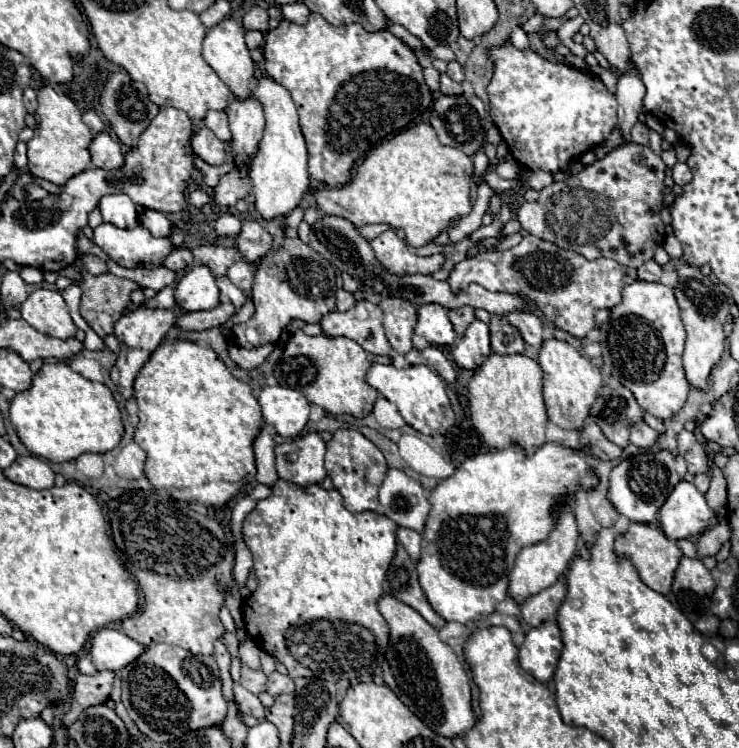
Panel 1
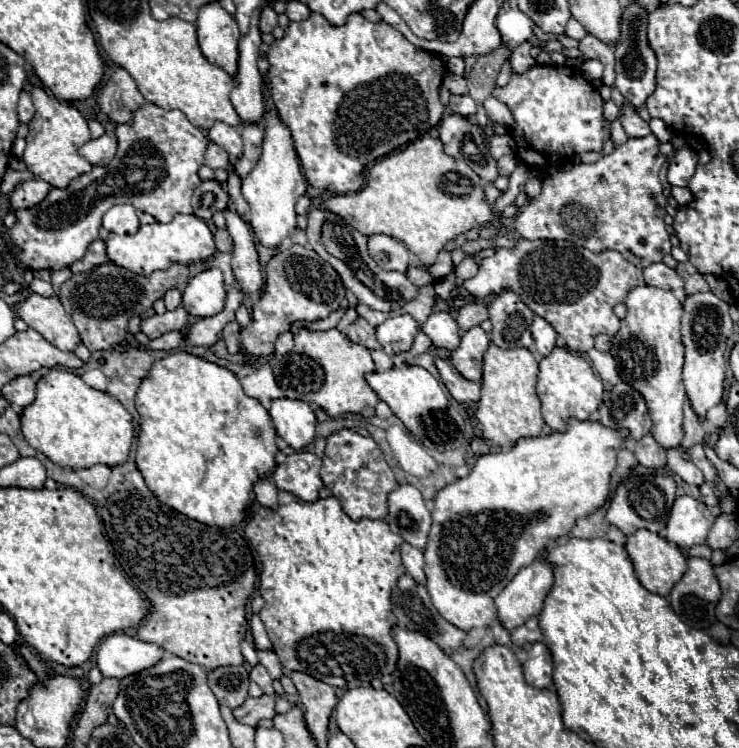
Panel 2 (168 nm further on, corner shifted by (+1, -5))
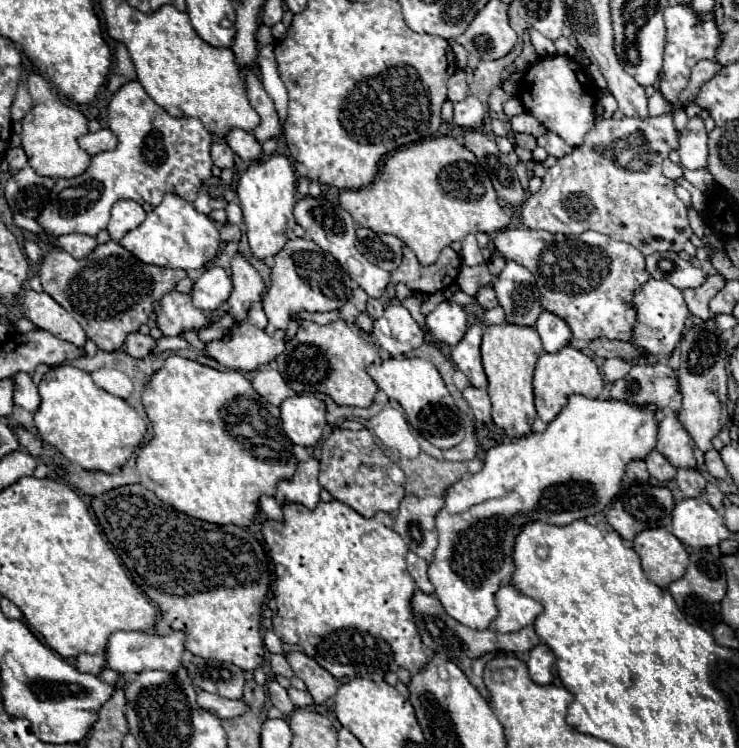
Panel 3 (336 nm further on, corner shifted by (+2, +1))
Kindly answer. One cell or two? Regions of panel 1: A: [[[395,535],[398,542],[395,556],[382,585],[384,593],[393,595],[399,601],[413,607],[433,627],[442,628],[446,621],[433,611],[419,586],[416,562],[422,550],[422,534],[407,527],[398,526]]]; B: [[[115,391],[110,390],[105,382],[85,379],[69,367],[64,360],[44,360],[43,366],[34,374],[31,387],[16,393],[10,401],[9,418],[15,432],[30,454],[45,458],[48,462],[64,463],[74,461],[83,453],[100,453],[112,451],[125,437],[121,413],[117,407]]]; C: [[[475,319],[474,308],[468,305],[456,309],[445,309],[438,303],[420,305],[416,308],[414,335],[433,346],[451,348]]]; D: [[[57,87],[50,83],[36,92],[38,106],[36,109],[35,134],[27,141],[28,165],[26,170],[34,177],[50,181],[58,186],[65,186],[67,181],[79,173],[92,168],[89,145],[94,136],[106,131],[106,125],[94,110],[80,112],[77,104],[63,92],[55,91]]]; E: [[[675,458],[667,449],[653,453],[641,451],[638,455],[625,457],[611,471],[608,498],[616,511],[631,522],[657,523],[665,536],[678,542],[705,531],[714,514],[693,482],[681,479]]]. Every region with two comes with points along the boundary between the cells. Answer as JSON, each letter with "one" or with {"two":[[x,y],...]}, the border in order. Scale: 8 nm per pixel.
{"A":{"two":[[398,541],[406,552],[415,562]]},"B":"one","C":{"two":[[449,309],[447,311],[448,319],[457,338]]},"D":{"two":[[82,112],[82,121],[95,134]]},"E":{"two":[[681,479],[668,493],[658,509],[656,515],[657,522]]}}

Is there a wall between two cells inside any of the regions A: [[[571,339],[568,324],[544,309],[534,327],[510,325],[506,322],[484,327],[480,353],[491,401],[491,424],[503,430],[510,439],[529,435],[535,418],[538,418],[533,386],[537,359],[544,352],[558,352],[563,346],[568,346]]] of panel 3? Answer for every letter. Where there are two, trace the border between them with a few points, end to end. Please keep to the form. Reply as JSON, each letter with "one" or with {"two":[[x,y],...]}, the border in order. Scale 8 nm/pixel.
{"A":{"two":[[534,326],[539,339],[544,351]]}}

